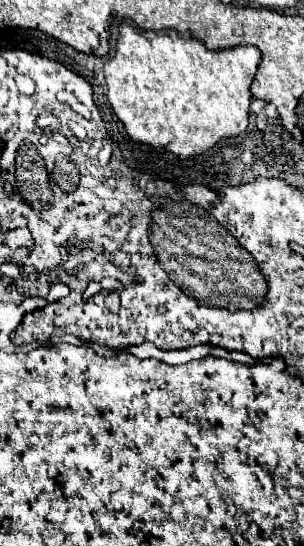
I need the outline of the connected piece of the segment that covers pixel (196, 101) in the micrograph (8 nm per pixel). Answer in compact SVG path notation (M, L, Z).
M121 23L115 55L105 63L107 99L133 141L165 147L181 159L189 159L193 155L205 153L219 139L239 135L247 129L249 105L253 99L249 87L259 61L261 51L255 45L237 45L211 51L201 39L195 37L173 39L169 33L157 33L153 39L147 39L133 25Z

